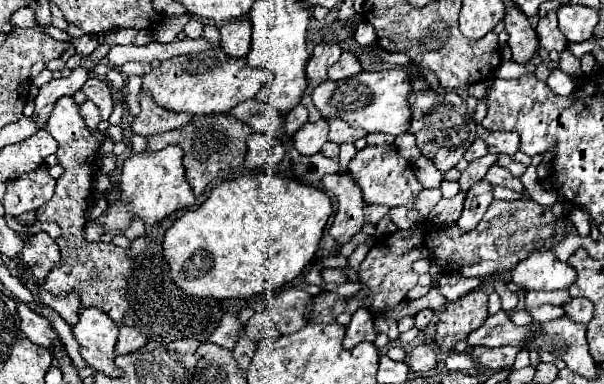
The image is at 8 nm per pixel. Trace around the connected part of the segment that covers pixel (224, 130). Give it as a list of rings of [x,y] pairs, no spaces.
[[[196,115],[196,119],[180,129],[150,135],[148,149],[160,151],[168,145],[180,145],[184,149],[184,167],[186,179],[192,185],[194,195],[200,195],[208,183],[218,179],[232,179],[242,173],[244,169],[244,155],[246,155],[246,139],[252,129],[246,123],[236,121],[230,115]]]

